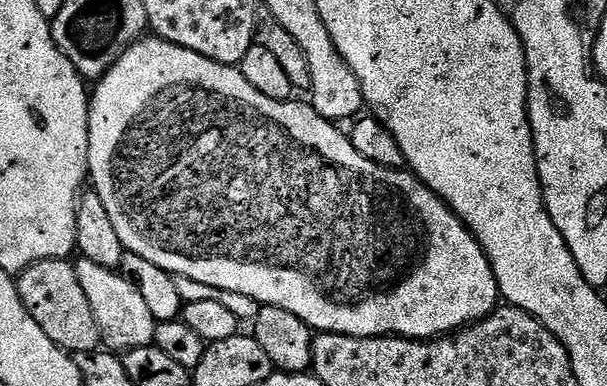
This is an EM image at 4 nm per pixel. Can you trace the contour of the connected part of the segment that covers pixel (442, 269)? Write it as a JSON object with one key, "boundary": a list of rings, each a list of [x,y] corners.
{"boundary":[[[151,34],[146,38],[140,38],[121,54],[121,58],[103,75],[102,80],[94,85],[89,96],[91,109],[89,110],[89,158],[87,166],[89,169],[89,180],[93,190],[105,202],[105,210],[109,210],[109,219],[117,229],[124,249],[127,252],[137,254],[145,258],[145,262],[153,262],[153,266],[161,266],[161,270],[171,273],[178,278],[193,278],[193,282],[205,282],[205,286],[217,286],[217,290],[233,290],[237,294],[245,294],[253,298],[260,306],[277,306],[281,310],[289,310],[289,314],[297,314],[301,322],[305,322],[316,333],[332,332],[333,334],[345,334],[357,338],[369,338],[370,336],[401,336],[404,340],[433,340],[442,337],[444,334],[454,334],[461,328],[468,327],[485,319],[495,311],[500,303],[501,297],[497,278],[493,274],[493,266],[485,254],[483,247],[477,242],[477,238],[460,221],[459,216],[440,196],[435,196],[433,190],[429,190],[410,171],[398,168],[378,168],[369,158],[361,158],[357,150],[352,146],[350,139],[339,133],[338,127],[332,121],[326,120],[316,108],[310,103],[295,104],[294,99],[274,100],[265,98],[258,90],[253,90],[249,82],[239,73],[238,67],[229,64],[218,64],[216,60],[205,58],[188,48],[177,46],[168,40],[161,40],[158,36]]]}

